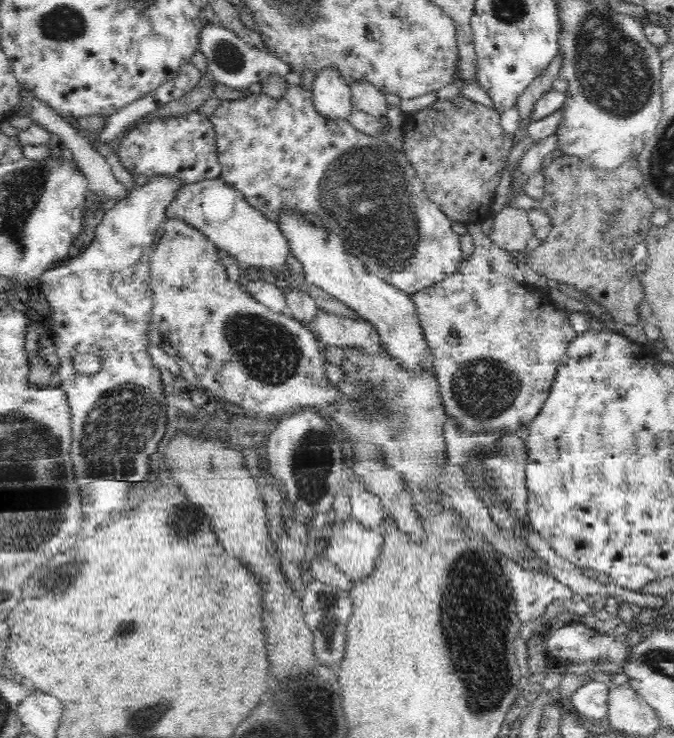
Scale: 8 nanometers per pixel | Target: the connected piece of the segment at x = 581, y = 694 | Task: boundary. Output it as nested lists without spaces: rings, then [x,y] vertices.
[[[589,680],[574,692],[571,702],[581,716],[593,718],[598,722],[607,717],[608,693],[608,683]]]

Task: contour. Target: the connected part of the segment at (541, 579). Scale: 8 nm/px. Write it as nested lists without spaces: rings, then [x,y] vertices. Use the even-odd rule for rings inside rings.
[[[498,553],[497,566],[508,583],[512,599],[516,601],[518,618],[522,622],[541,619],[548,604],[558,598],[570,598],[574,592],[552,574],[532,571]]]

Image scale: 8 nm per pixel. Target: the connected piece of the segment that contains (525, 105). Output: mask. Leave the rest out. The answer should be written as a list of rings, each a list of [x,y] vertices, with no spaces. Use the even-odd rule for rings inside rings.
[[[558,54],[543,76],[538,78],[531,86],[528,86],[528,89],[524,90],[520,95],[516,106],[520,121],[529,123],[533,121],[533,113],[538,100],[540,100],[544,92],[548,92],[552,88],[552,83],[560,78],[560,75],[558,75],[560,64],[562,64],[562,57]]]

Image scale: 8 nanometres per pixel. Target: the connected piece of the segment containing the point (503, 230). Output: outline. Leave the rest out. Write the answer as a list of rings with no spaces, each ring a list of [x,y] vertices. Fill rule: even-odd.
[[[507,205],[496,213],[490,238],[498,248],[510,252],[527,249],[527,242],[532,237],[533,228],[526,210]]]

